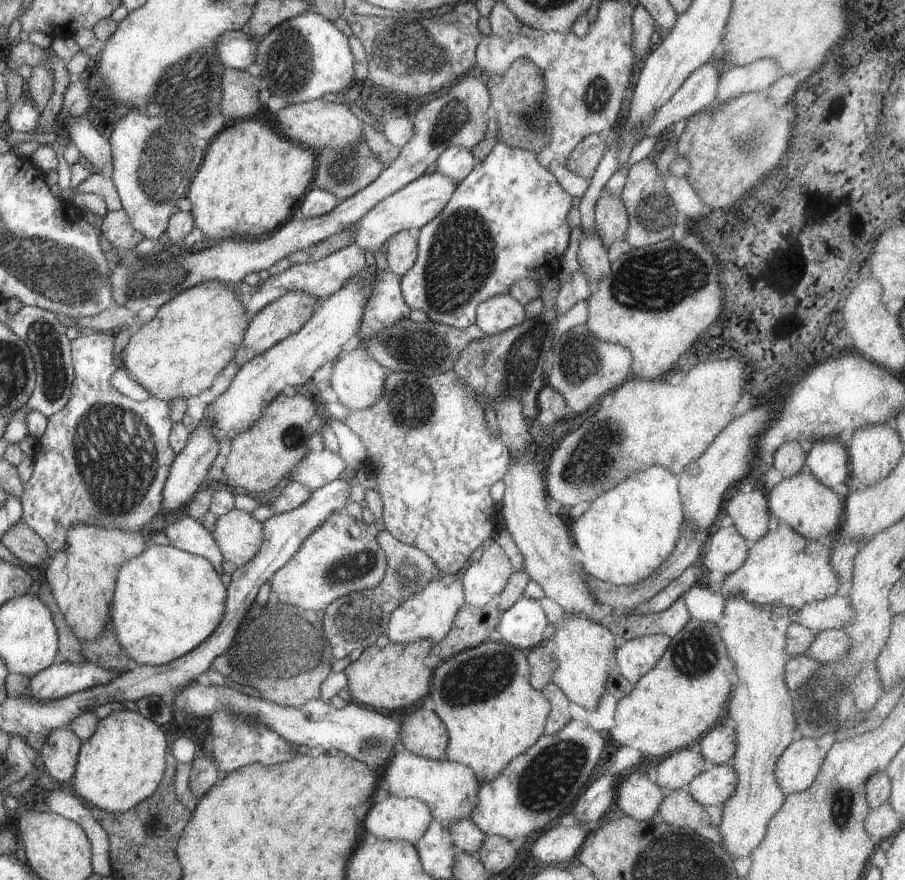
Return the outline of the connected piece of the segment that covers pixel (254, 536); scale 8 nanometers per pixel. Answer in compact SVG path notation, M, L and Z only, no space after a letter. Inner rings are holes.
M232 509L219 516L216 530L212 533L217 540L223 560L232 562L236 568L250 563L259 554L264 542L263 522L252 513Z

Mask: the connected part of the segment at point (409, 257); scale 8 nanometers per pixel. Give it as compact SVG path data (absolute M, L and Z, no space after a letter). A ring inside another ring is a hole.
M399 231L387 240L388 270L400 278L412 268L417 257L417 240L410 231Z

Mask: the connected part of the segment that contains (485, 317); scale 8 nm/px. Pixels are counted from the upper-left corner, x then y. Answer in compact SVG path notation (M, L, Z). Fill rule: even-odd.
M496 295L479 304L476 324L486 336L496 336L527 319L525 306L512 295Z

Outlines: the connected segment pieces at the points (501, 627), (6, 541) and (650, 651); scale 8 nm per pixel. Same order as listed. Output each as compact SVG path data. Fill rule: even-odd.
M522 597L516 604L513 604L501 614L500 622L495 630L501 634L501 642L506 642L516 648L527 650L545 643L544 630L550 625L548 621L539 600Z
M23 521L11 526L1 541L18 560L34 568L44 566L50 554L43 537Z
M648 635L627 641L623 646L616 649L615 662L620 674L632 684L636 684L641 676L650 672L658 664L670 643L671 638L668 635Z

